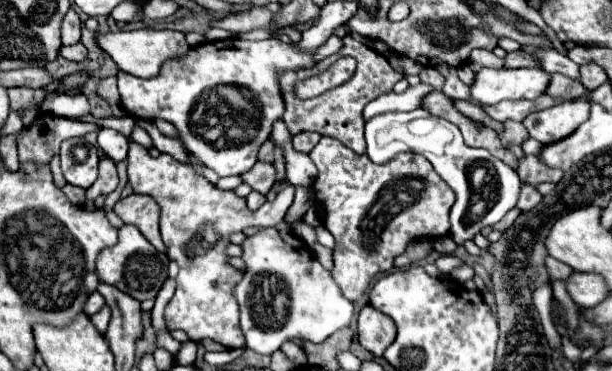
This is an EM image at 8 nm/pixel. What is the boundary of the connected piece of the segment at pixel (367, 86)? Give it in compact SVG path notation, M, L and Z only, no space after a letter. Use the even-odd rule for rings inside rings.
M344 36L342 50L336 52L336 54L332 54L332 56L328 56L328 58L324 58L324 60L320 60L320 62L316 62L316 66L312 70L300 70L300 72L286 72L286 74L282 74L280 84L282 84L282 94L284 94L284 102L286 102L286 112L284 112L282 120L286 122L290 134L312 130L312 132L318 132L322 136L332 136L332 138L340 140L344 146L352 148L354 152L364 154L366 152L366 142L362 138L362 134L364 134L362 110L364 110L364 106L370 100L378 98L380 94L392 92L392 86L400 78L402 78L402 74L396 72L396 70L392 72L392 66L388 64L386 56L382 56L380 52L376 52L376 50L368 48L366 44L354 40L352 36ZM342 56L352 56L358 62L358 68L356 68L354 76L346 84L342 84L342 86L334 88L334 90L328 90L328 92L324 92L324 94L320 94L316 98L310 98L310 100L300 100L294 94L294 86L300 80L306 80L306 78L310 78L314 74L324 72L332 62L336 62Z

